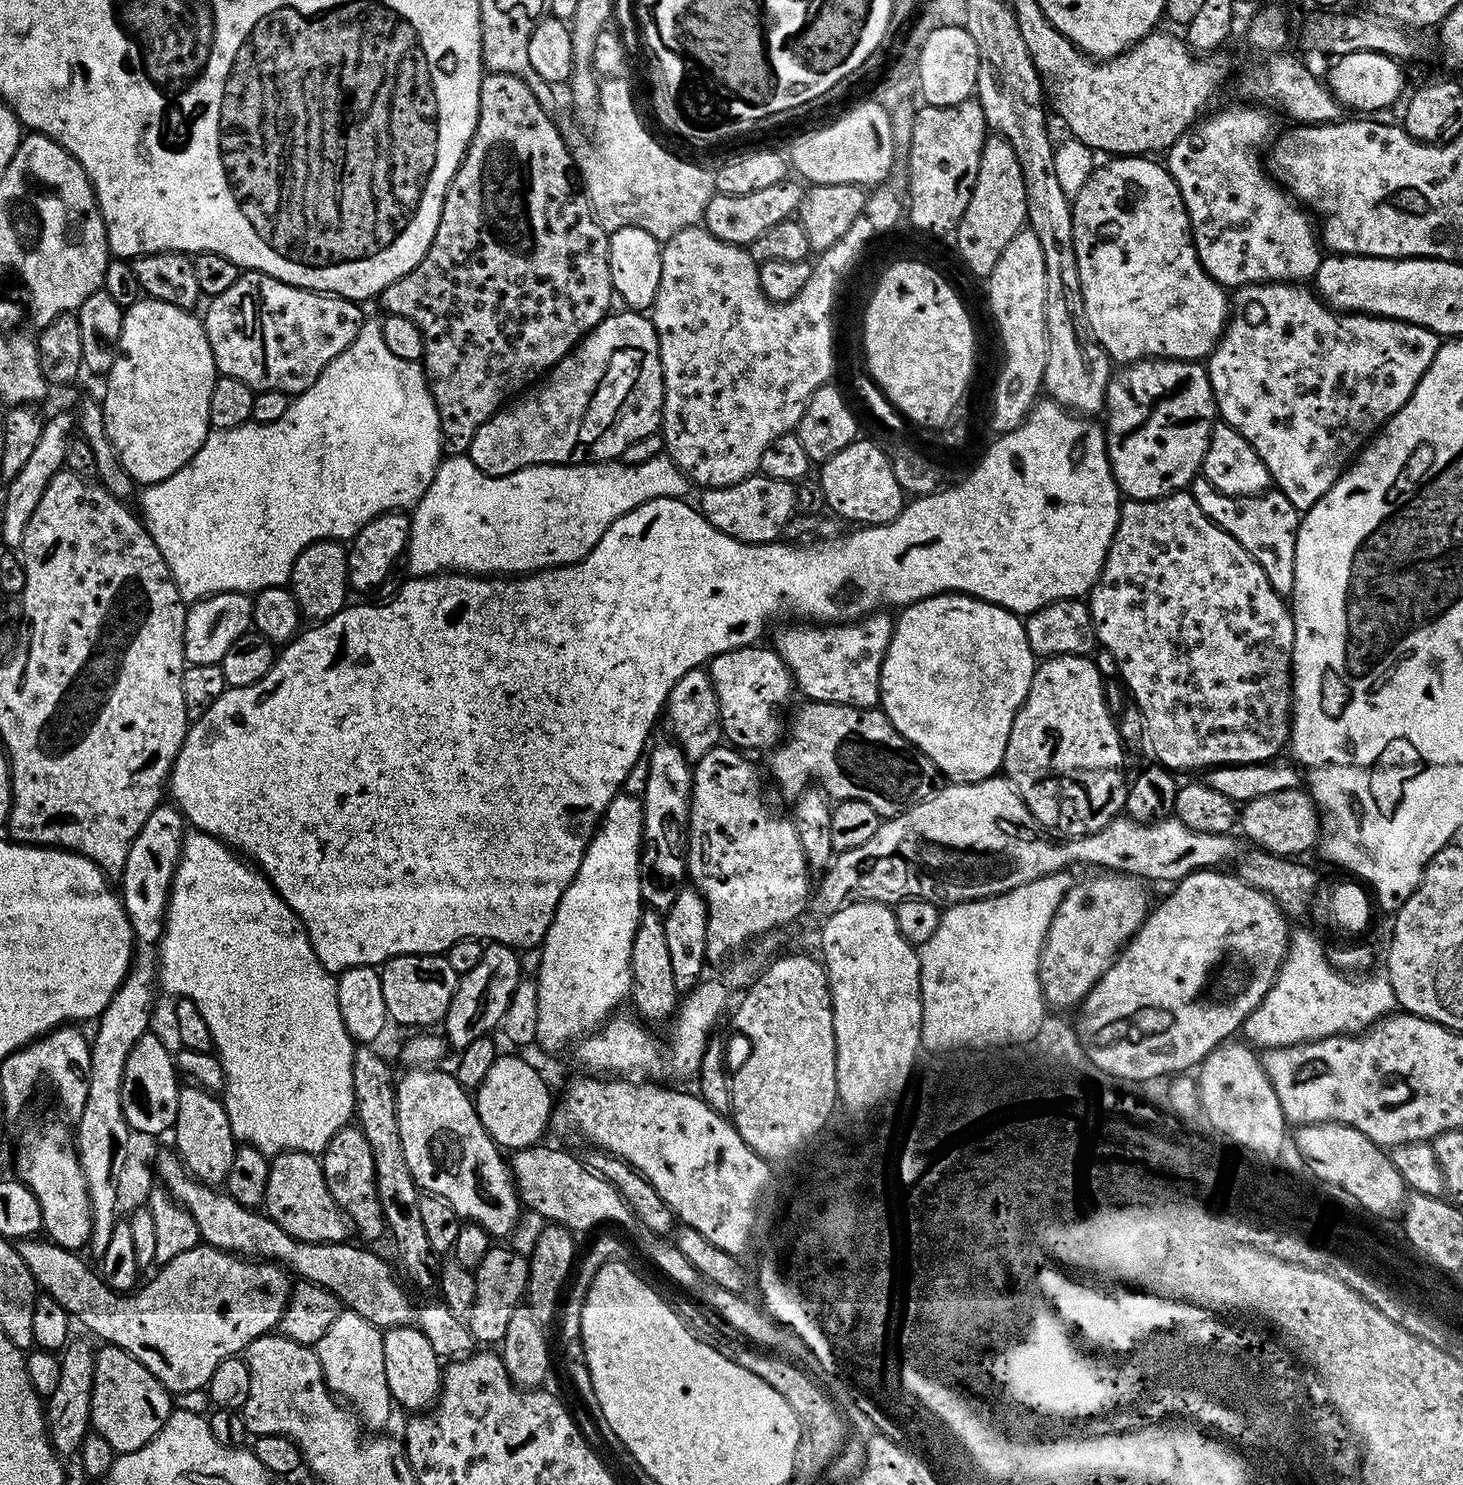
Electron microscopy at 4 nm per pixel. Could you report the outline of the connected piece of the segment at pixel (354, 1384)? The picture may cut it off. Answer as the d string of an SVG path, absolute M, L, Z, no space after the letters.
M352 1310L343 1311L335 1324L329 1328L329 1332L321 1339L318 1351L323 1358L325 1373L328 1377L329 1387L335 1393L342 1392L354 1405L353 1409L360 1416L361 1421L374 1432L380 1434L383 1440L392 1440L392 1444L406 1444L408 1420L395 1403L392 1392L388 1386L388 1373L385 1370L385 1335L375 1324L369 1323L363 1316L359 1316Z

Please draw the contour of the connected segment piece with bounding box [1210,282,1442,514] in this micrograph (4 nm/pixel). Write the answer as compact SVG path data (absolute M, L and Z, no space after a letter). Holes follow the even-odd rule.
M1268 282L1263 286L1248 287L1252 288L1244 288L1237 296L1234 296L1234 312L1235 315L1237 312L1240 317L1237 320L1235 317L1229 323L1224 339L1220 341L1216 352L1210 358L1213 399L1216 401L1221 421L1231 429L1238 431L1245 441L1251 442L1252 439L1259 458L1268 464L1266 470L1273 480L1275 489L1288 499L1297 513L1304 514L1335 491L1338 471L1336 472L1331 460L1326 458L1326 451L1336 456L1338 463L1351 465L1354 457L1367 447L1369 441L1416 397L1417 390L1429 379L1434 365L1441 359L1442 340L1428 328L1417 324L1403 324L1401 320L1381 320L1359 314L1336 315L1322 300L1321 303L1312 293L1304 289L1307 287L1297 286L1292 282ZM1284 484L1292 484L1292 492L1288 492Z

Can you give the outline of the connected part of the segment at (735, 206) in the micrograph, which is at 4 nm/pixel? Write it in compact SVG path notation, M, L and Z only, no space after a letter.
M785 182L761 192L749 191L748 196L718 194L710 202L703 223L708 231L713 232L719 240L725 240L728 244L752 246L767 237L783 222L791 221L799 213L800 204L803 202L806 192L805 189L802 190L798 185L792 183Z

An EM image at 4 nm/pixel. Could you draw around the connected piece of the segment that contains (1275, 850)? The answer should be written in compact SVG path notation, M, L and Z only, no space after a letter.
M1289 790L1243 805L1243 835L1257 849L1267 852L1270 856L1300 858L1303 852L1310 851L1322 840L1322 820L1318 815L1317 805L1309 797L1308 800L1300 790Z

